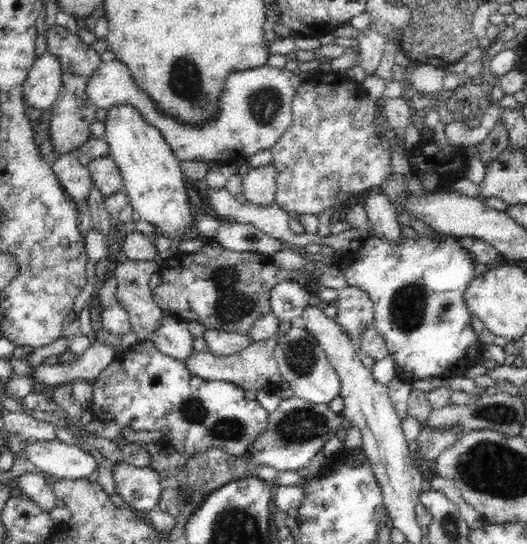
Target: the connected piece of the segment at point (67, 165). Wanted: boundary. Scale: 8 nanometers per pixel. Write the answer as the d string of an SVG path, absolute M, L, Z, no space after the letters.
M64 153L53 159L53 170L62 189L76 206L86 201L92 191L93 181L88 166L82 165L75 153Z

